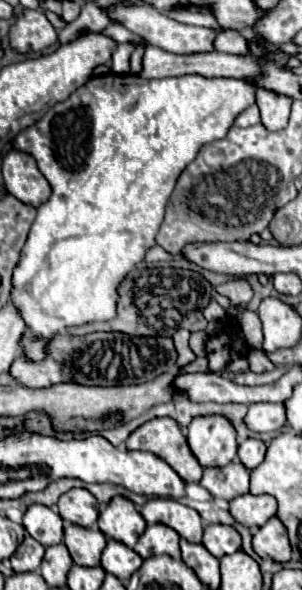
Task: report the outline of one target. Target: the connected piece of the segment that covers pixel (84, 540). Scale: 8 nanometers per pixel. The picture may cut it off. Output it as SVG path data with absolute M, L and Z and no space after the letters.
M64 522L64 544L70 550L74 564L98 566L106 546L106 536L98 530L98 526L84 528L72 522Z

